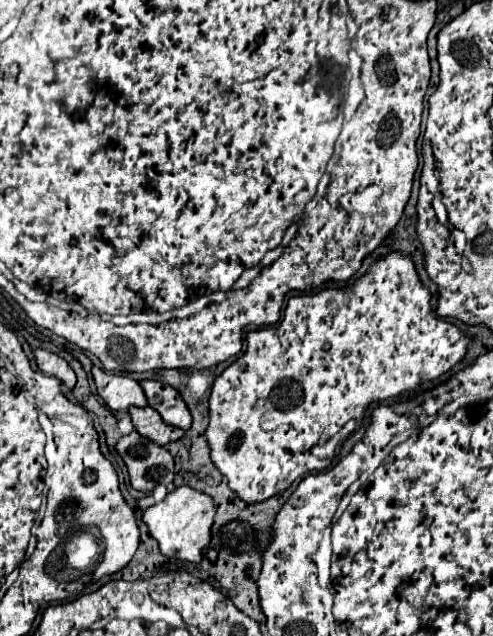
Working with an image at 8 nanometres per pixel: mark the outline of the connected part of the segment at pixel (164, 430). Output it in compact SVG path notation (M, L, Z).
M146 406L146 408L128 408L128 412L132 416L134 428L142 436L146 436L148 440L152 440L154 444L164 446L164 444L168 444L172 440L178 440L184 434L184 430L164 424L164 420L160 418L160 414L154 408L150 408L150 406Z

